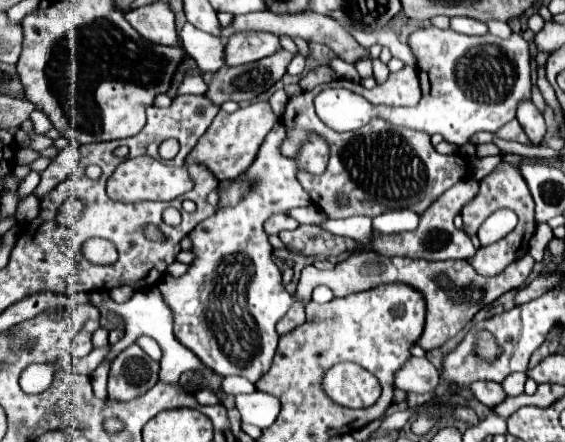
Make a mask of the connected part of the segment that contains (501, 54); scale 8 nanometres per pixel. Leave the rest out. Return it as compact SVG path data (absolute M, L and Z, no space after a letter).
M426 27L418 29L410 35L410 47L418 55L418 71L420 71L420 85L422 85L422 99L416 107L404 107L402 111L390 111L386 119L392 123L408 125L418 131L426 131L428 135L440 133L446 141L462 147L470 143L472 135L478 131L490 131L496 133L500 127L504 127L508 121L516 115L516 105L522 99L530 99L530 55L528 55L528 43L520 35L512 35L510 39L500 39L494 35L482 35L482 37L470 37L456 33L452 29L438 29L438 27Z

